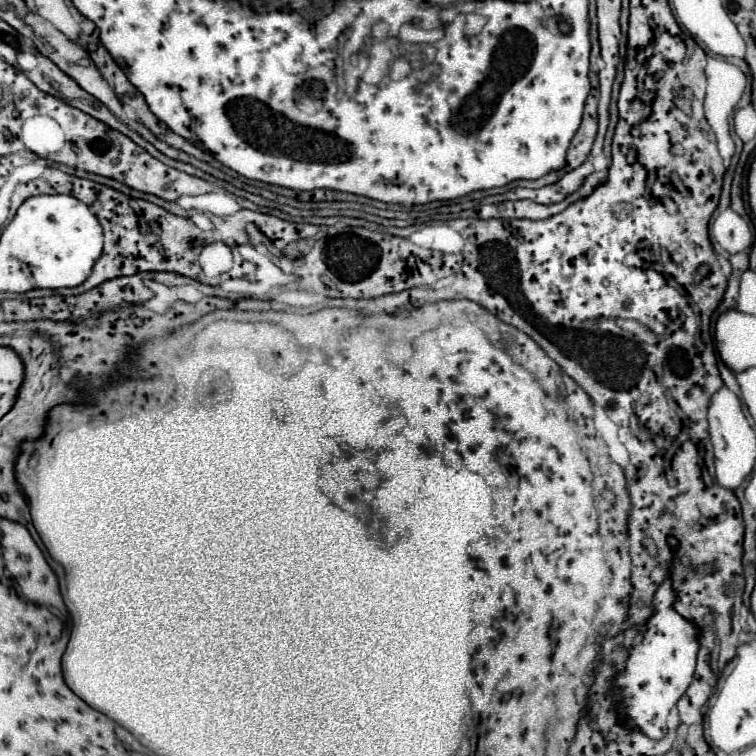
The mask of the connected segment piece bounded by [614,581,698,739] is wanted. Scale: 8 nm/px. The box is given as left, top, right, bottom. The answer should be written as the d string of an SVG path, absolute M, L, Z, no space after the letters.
M664 581L654 595L654 617L650 617L650 621L640 629L640 640L630 649L626 671L614 681L624 711L634 717L634 725L638 725L650 739L662 739L662 735L666 735L668 713L688 689L696 667L698 641L694 641L694 637L698 633L694 633L694 625L682 621L682 617L674 613L672 603L674 589L670 581Z

